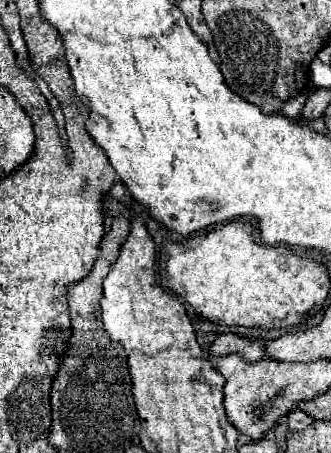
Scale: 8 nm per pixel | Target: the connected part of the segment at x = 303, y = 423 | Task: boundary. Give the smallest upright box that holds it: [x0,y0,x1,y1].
[288,408,312,430]

